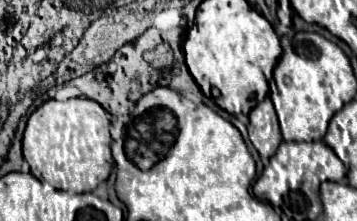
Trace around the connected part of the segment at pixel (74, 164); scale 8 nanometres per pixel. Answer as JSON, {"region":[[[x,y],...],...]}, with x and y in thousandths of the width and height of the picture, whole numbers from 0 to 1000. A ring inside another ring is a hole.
{"region":[[[218,439],[190,457],[140,448],[118,466],[78,538],[67,593],[67,719],[95,801],[118,801],[151,855],[241,873],[263,864],[275,828],[297,819],[319,729],[308,692],[308,538],[303,511],[258,448]]]}

